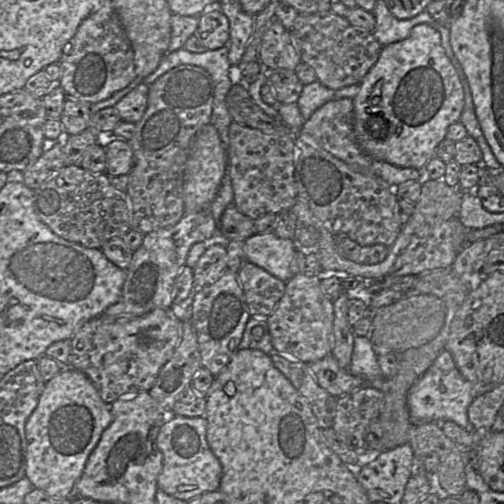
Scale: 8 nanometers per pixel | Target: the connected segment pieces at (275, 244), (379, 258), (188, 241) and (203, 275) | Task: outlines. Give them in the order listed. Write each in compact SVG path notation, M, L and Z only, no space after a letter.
M273 232L255 233L245 241L245 252L248 261L266 270L274 277L286 282L293 275L290 270L292 259L295 258L295 243L290 239L279 238Z
M343 233L335 235L335 243L341 256L356 263L366 265L382 262L389 252L389 247L386 245L361 246Z
M210 207L195 213L185 213L180 221L169 228L147 233L141 246L133 253L126 269L126 280L120 300L106 308L105 315L116 317L142 316L154 309L171 308L172 291L179 271L185 266L192 245L211 238L218 230Z
M220 244L212 245L202 254L193 268L193 291L215 283L227 269L227 250Z

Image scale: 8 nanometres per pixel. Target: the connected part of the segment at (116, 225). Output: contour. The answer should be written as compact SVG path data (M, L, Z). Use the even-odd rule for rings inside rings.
M79 164L60 170L33 192L38 219L57 236L86 248L100 249L111 238L131 230L131 206L126 191L114 187L105 173L91 173Z

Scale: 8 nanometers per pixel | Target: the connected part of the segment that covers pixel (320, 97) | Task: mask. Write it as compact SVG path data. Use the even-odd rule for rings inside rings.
M314 81L304 85L301 94L297 100L297 105L303 119L308 120L312 114L322 105L342 98L353 99L360 90L360 84L346 86L341 89L329 89L319 81Z

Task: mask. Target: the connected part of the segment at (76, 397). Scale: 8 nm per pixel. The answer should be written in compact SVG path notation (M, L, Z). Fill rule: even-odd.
M63 367L45 383L38 405L26 422L25 477L50 497L71 498L91 452L111 421L110 404L101 399L91 380L81 371Z

